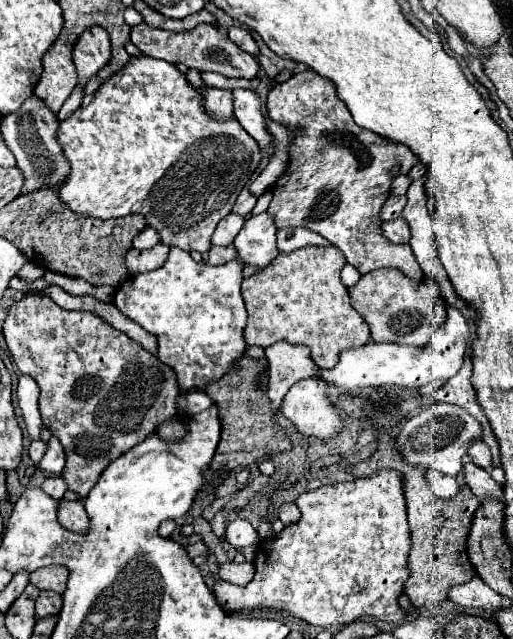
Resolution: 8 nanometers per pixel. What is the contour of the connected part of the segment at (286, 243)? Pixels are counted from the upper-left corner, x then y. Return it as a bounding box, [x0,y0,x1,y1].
[277,227,327,253]

